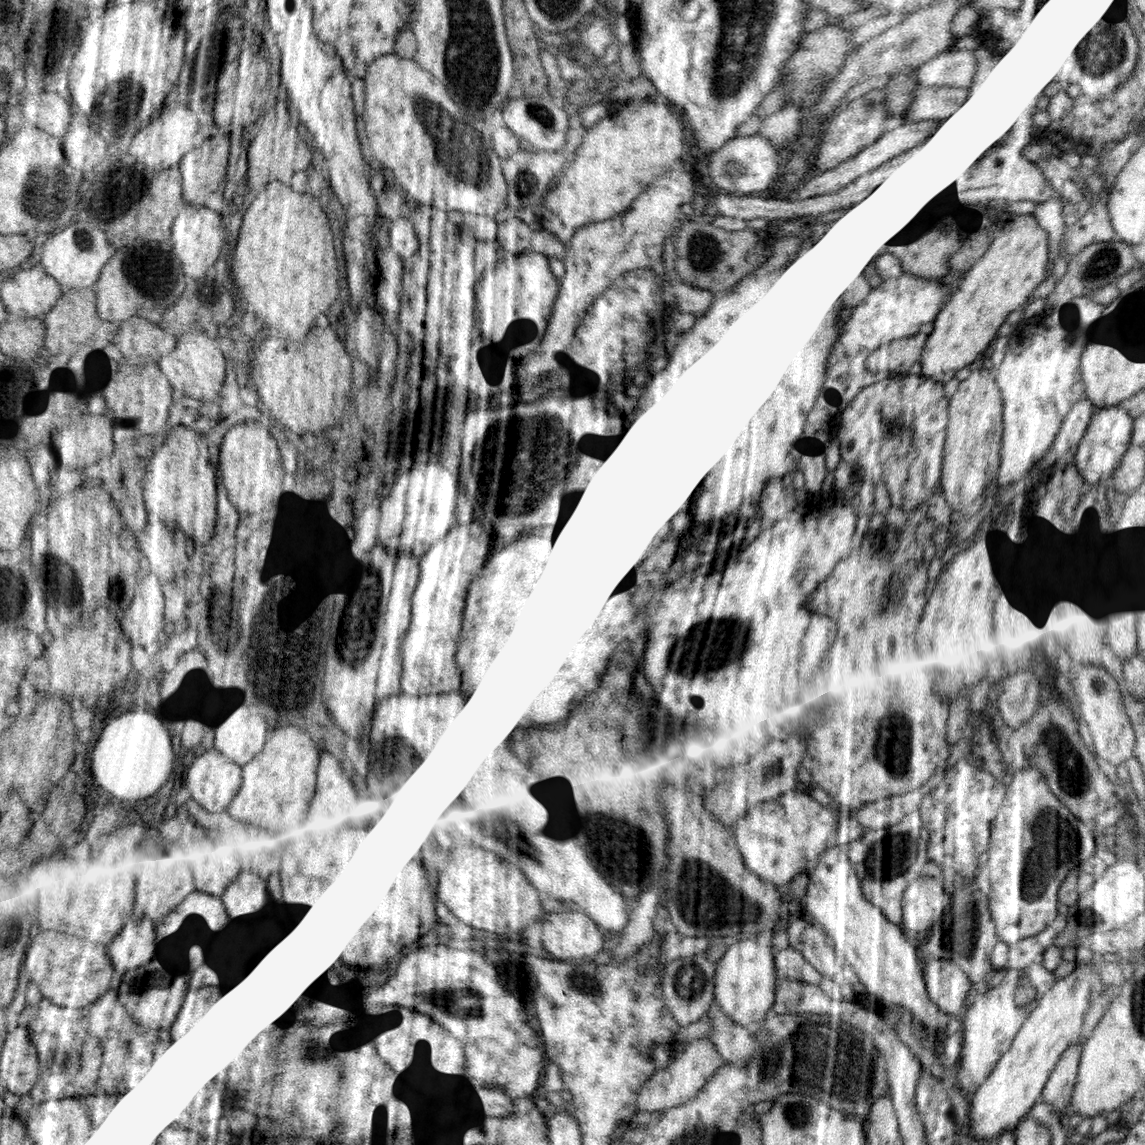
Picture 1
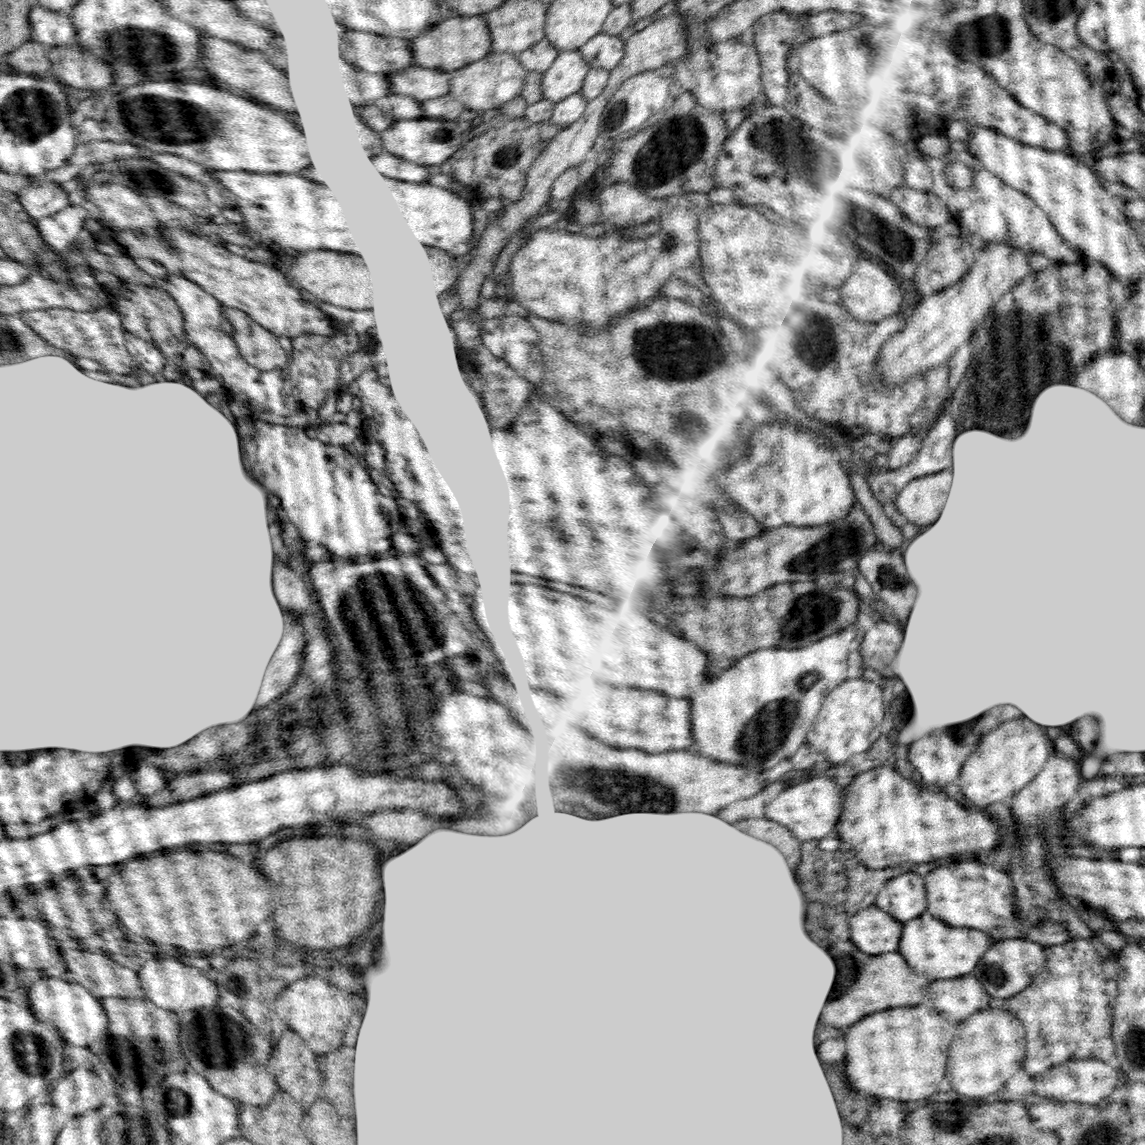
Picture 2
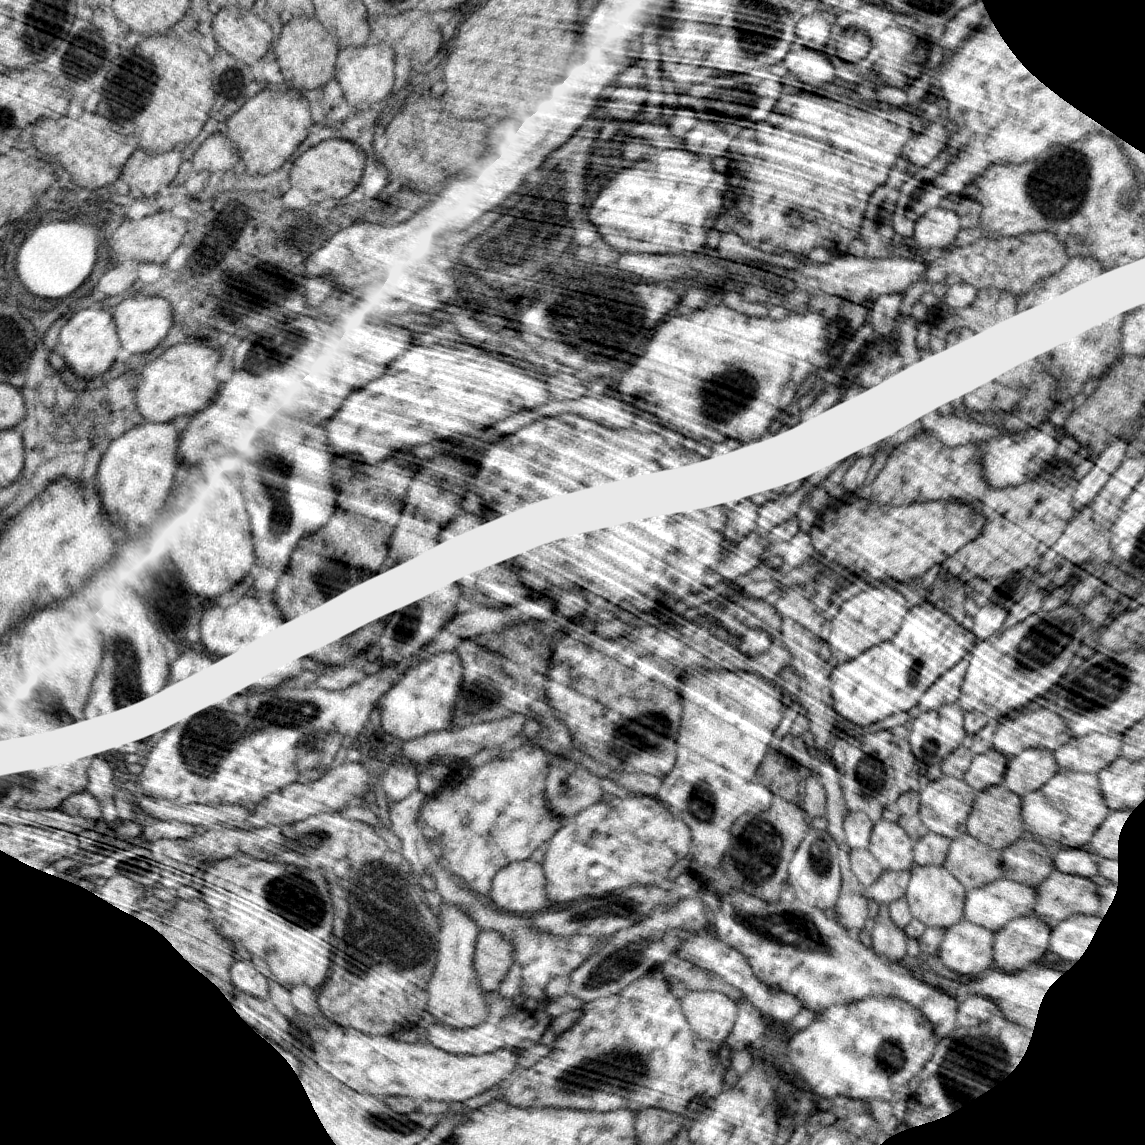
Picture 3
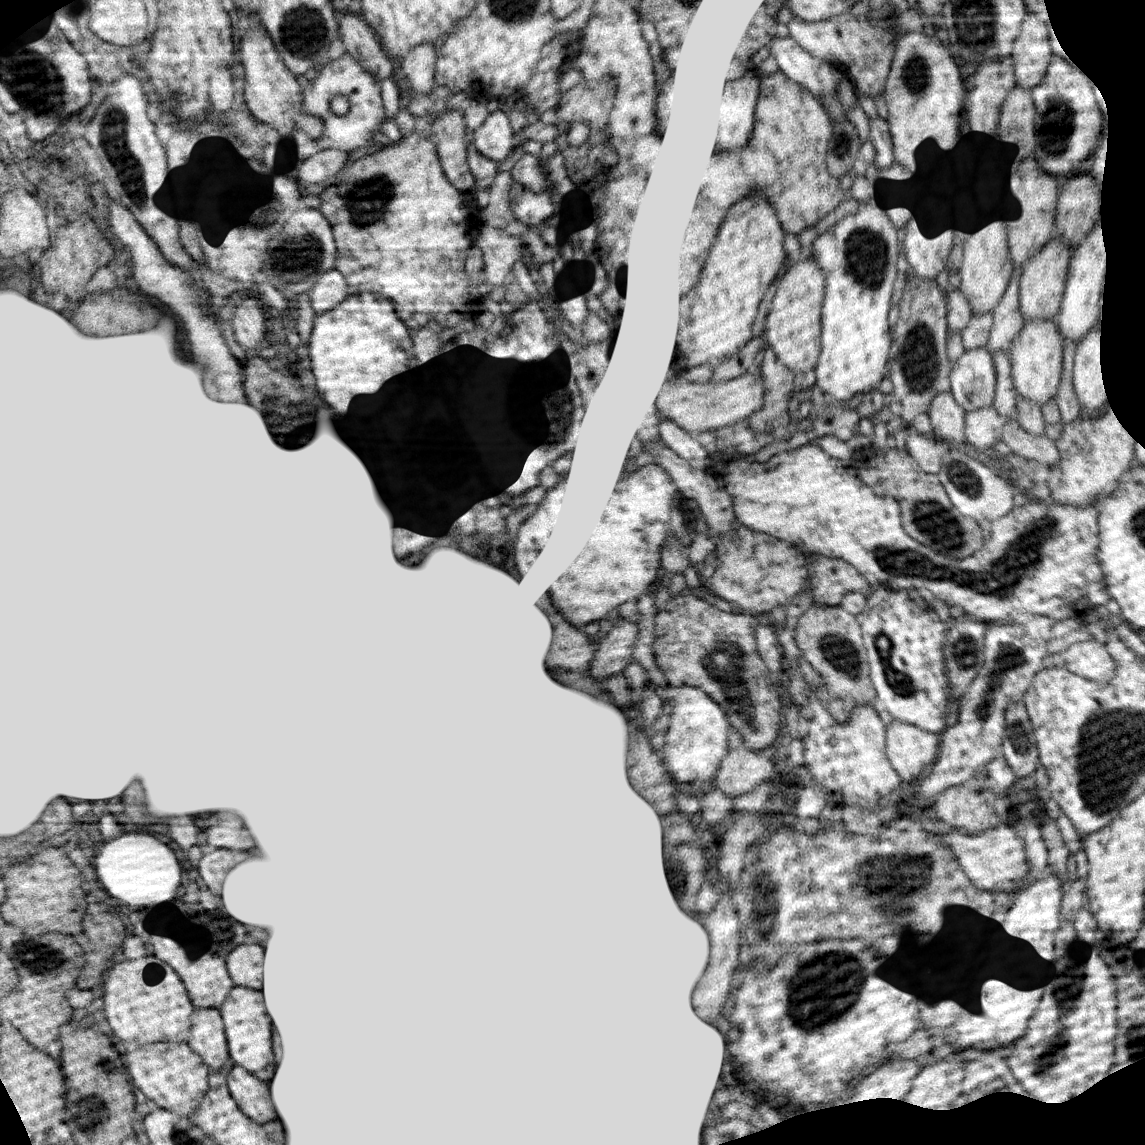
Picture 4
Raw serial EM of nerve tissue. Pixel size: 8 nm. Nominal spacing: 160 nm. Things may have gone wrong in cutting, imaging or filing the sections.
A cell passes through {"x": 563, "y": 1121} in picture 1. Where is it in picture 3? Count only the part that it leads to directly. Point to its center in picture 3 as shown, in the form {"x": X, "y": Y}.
{"x": 83, "y": 804}

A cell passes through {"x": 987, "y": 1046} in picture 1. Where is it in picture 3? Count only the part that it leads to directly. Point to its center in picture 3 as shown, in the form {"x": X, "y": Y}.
{"x": 521, "y": 1022}

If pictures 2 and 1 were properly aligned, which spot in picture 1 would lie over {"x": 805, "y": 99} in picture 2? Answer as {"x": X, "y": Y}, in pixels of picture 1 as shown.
{"x": 1097, "y": 876}

